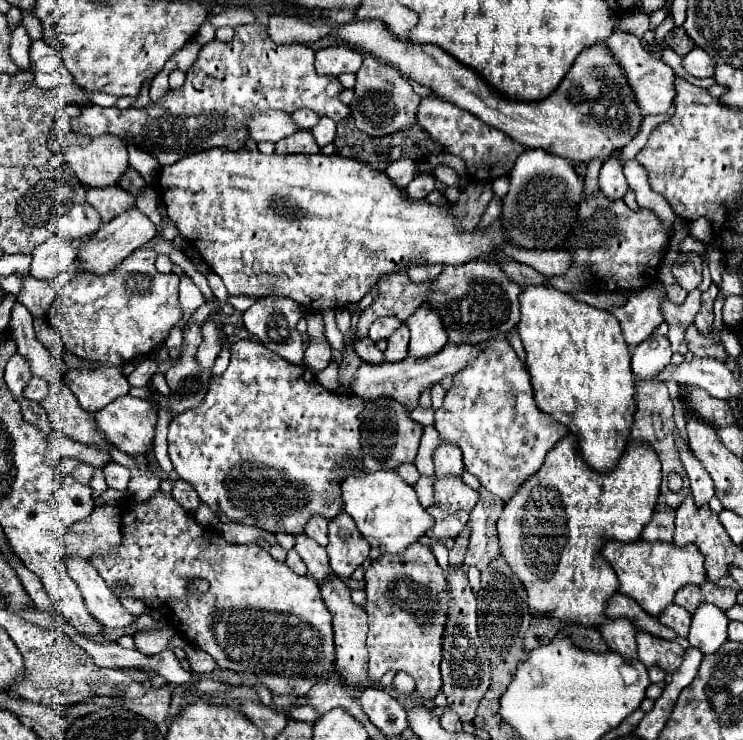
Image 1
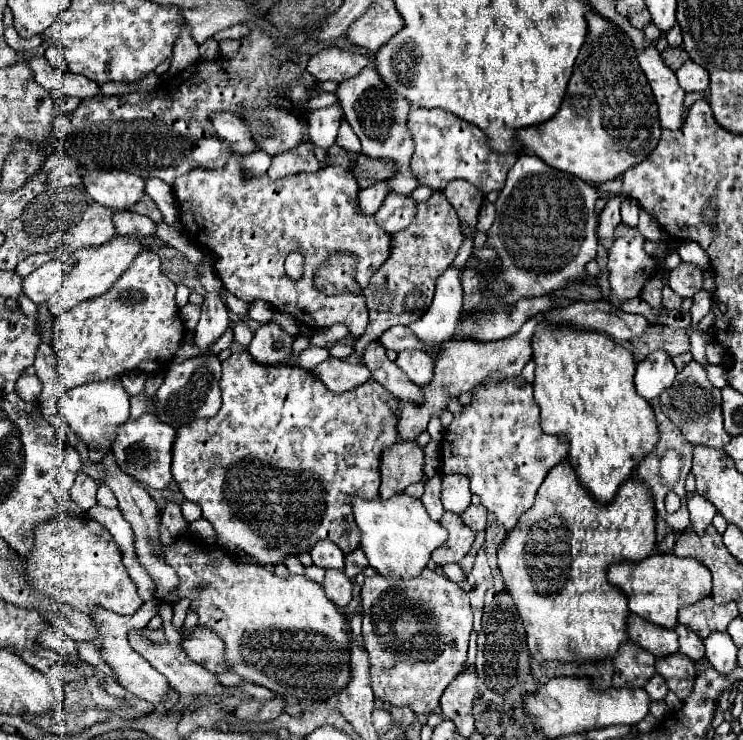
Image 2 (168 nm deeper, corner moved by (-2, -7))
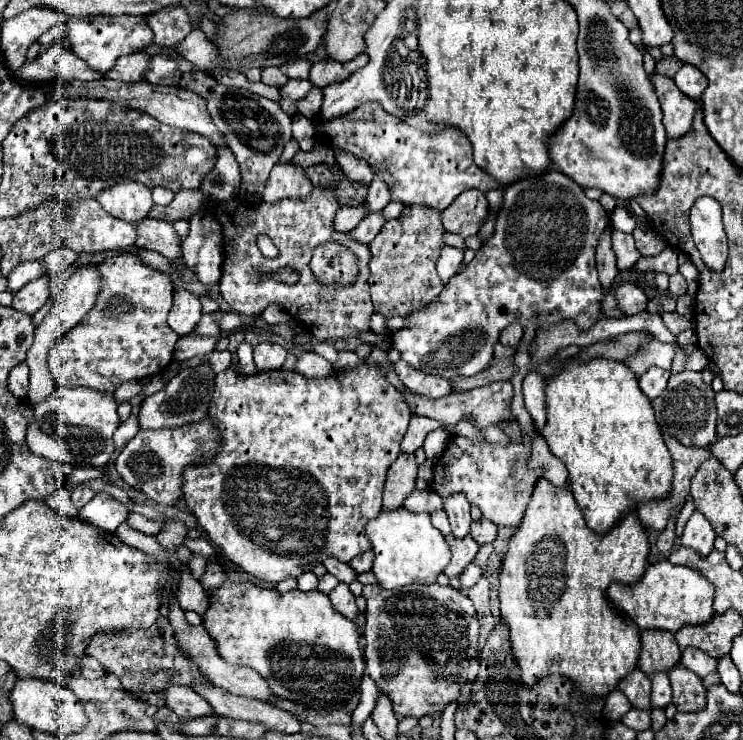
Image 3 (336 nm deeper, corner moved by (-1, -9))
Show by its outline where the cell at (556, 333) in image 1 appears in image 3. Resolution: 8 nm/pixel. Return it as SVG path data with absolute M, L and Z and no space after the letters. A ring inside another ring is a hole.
M612 359L568 363L560 375L546 379L546 409L548 421L542 437L550 451L566 465L568 485L592 531L606 533L640 503L666 499L672 493L672 457L664 445L650 399L640 391L636 375L624 363Z

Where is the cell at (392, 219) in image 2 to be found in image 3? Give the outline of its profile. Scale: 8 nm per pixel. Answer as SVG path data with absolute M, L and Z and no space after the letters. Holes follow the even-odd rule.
M370 213L368 217L364 217L360 221L360 225L356 229L350 231L350 237L356 239L358 243L370 245L370 241L378 235L378 231L382 229L382 225L386 223L386 219L382 217L382 213Z

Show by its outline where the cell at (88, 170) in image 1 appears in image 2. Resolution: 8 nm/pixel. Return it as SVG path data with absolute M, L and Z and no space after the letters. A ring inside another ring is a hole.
M99 169L83 175L83 185L93 201L113 211L129 209L139 201L145 189L145 181L129 171Z

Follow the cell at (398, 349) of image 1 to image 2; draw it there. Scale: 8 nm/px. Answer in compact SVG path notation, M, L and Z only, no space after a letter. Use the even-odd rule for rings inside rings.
M419 349L401 351L397 355L395 363L417 385L425 385L433 377L433 355L429 355L425 351L419 351Z

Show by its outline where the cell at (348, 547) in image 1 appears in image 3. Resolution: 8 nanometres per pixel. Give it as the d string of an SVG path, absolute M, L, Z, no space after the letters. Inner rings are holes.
M366 551L366 553L358 555L358 557L354 557L354 559L350 561L350 567L352 567L356 573L366 573L366 571L372 569L372 559L374 559L372 551Z

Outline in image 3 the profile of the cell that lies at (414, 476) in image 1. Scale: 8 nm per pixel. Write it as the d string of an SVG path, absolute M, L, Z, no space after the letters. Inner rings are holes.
M414 489L402 503L404 509L412 511L412 513L434 513L440 511L444 507L444 499L440 495L436 495L434 491L418 491Z

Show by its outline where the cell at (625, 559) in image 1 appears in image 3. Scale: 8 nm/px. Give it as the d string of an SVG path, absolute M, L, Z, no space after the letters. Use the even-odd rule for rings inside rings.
M668 559L650 565L638 583L634 585L612 583L606 593L608 599L624 617L636 621L640 631L664 629L676 633L682 625L704 625L714 617L712 583L708 583L708 579L704 579L698 571L690 567L672 565Z

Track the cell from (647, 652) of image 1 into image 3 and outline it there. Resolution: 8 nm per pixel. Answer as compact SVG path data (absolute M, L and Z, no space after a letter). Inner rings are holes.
M676 665L668 677L674 689L672 703L678 711L696 713L706 707L706 687L698 675L688 671L684 665Z

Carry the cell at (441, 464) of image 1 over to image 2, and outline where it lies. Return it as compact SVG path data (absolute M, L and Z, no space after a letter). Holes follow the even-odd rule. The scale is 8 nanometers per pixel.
M457 473L443 475L443 491L441 501L447 511L453 511L461 515L471 505L471 493L469 493L469 479L461 477Z

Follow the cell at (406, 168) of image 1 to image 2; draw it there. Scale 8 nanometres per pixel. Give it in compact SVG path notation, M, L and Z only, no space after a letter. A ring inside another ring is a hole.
M381 181L377 185L371 185L369 189L363 189L359 193L359 207L363 213L377 213L383 199L389 195L389 181Z

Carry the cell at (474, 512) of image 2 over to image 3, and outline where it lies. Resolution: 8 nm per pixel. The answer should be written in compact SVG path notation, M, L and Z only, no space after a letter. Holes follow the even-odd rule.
M480 519L476 523L472 523L472 531L470 531L472 539L478 543L478 545L484 545L484 543L494 543L494 539L498 537L498 527L488 521L488 519Z

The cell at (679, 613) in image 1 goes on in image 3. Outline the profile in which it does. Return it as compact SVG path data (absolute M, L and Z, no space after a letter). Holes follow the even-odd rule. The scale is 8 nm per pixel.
M684 649L680 663L702 679L708 677L710 673L716 673L716 667L718 667L718 659L706 655L700 649Z

